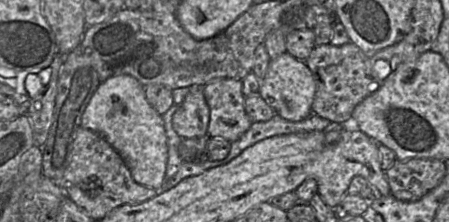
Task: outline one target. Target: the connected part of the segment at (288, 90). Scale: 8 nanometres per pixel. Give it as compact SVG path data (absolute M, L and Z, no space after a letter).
M287 51L271 59L264 79L260 81L259 94L282 118L298 122L312 113L316 82L306 63L293 57Z

